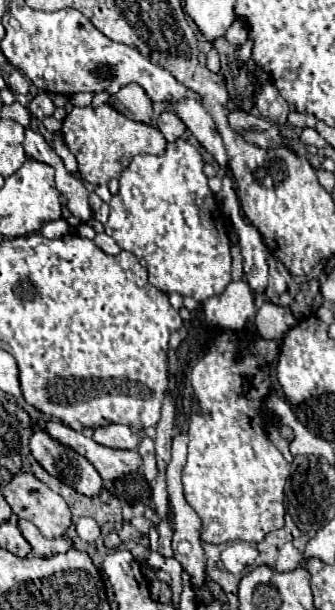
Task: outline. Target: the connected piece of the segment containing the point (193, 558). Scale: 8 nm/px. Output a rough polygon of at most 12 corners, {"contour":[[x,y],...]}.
{"contour":[[188,435],[172,439],[166,467],[174,558],[192,589],[206,583],[202,521],[186,503],[180,473]]}

